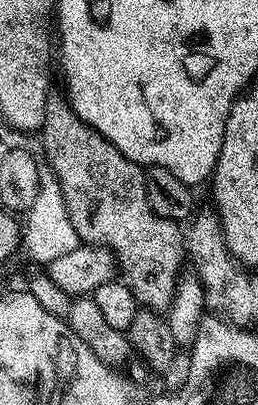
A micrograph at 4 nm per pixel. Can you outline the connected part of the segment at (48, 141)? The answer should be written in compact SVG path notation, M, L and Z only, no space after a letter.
M50 97L47 108L45 109L45 119L41 125L39 137L41 137L41 150L45 153L44 161L53 169L53 175L59 180L59 184L63 188L63 200L67 204L67 212L69 213L71 224L75 224L75 232L77 233L78 239L80 239L82 243L91 246L106 246L107 249L116 256L117 265L120 268L120 271L127 279L130 288L133 289L133 294L137 298L138 303L140 303L144 309L155 310L158 312L168 311L169 306L172 304L172 298L175 296L177 278L182 274L183 267L187 262L185 234L183 233L182 227L181 230L177 227L180 225L178 225L176 221L168 218L160 218L160 216L151 208L149 197L147 196L147 184L145 183L146 171L140 164L138 164L138 162L133 162L127 156L120 154L115 148L115 144L108 142L101 133L97 130L92 130L91 127L89 127L89 125L74 112L73 107L69 105L64 97Z

